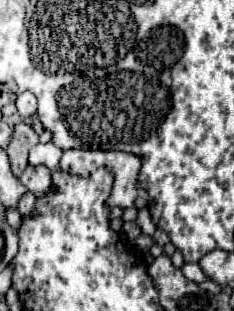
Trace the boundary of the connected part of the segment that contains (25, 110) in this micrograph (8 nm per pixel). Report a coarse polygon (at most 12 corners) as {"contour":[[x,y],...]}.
{"contour":[[31,91],[17,97],[21,117],[31,117],[37,111],[37,99]]}

